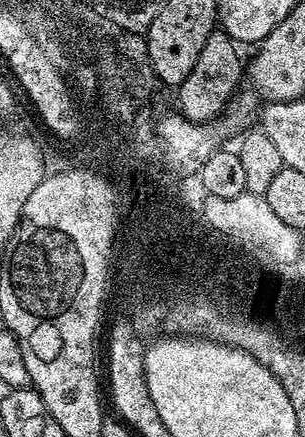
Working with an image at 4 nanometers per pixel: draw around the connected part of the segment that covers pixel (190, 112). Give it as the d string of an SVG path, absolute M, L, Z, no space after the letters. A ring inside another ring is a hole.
M216 29L209 41L205 41L189 77L185 77L185 81L177 88L178 110L185 118L192 119L195 123L210 123L218 120L228 110L236 94L235 86L238 83L240 86L241 76L245 71L245 63L244 60L239 60L238 50L240 51L240 48L235 40L228 37L227 32L222 29Z

